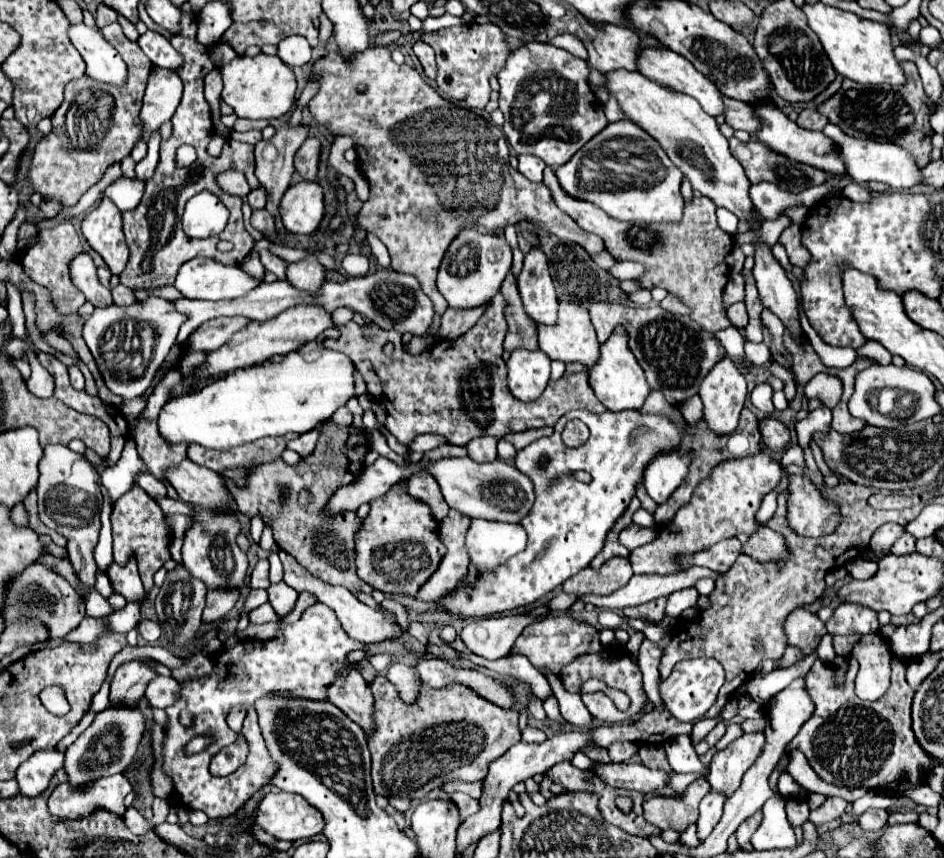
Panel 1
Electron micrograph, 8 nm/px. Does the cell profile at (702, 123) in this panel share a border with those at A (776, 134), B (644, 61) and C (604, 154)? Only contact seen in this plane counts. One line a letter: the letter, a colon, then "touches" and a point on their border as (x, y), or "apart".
A: apart
B: touches (677, 92)
C: touches (658, 143)

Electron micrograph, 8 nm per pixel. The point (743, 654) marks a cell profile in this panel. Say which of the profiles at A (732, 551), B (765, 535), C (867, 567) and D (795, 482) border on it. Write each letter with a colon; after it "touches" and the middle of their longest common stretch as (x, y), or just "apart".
A: touches (732, 564)
B: touches (771, 560)
C: touches (850, 560)
D: touches (812, 537)

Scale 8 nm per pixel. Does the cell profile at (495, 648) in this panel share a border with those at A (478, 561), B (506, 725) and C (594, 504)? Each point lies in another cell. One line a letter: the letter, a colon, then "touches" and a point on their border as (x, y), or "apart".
A: apart
B: apart
C: touches (484, 616)

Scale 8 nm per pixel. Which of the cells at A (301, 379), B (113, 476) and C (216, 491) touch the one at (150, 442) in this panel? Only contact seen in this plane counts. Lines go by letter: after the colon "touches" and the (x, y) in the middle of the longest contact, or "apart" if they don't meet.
A: touches (164, 438)
B: touches (139, 455)
C: touches (172, 466)

